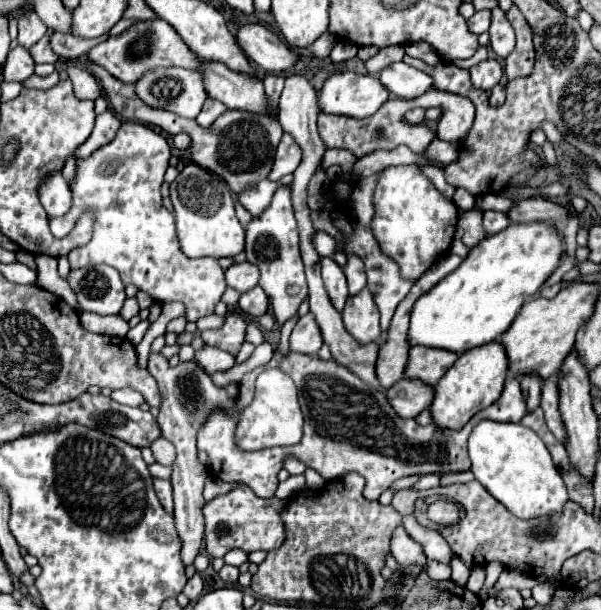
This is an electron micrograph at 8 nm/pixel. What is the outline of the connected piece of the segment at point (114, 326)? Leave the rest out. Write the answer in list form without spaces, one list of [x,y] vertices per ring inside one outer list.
[[[82,312],[80,322],[88,332],[120,336],[120,338],[124,338],[126,332],[130,330],[128,322],[118,314],[116,316],[96,316],[96,314],[90,314],[90,312]]]

